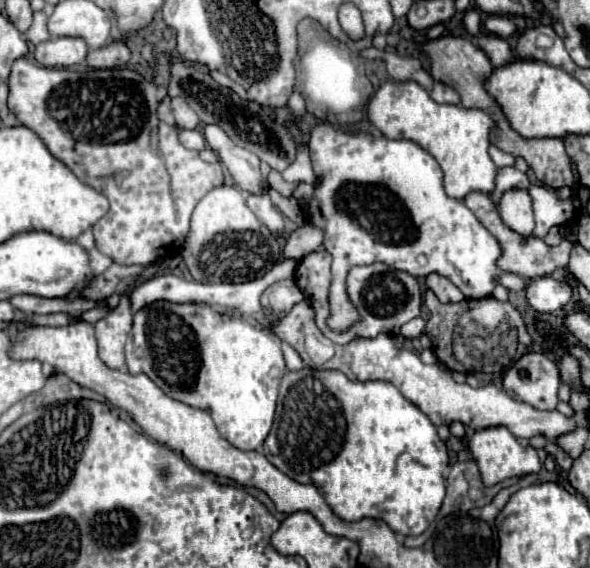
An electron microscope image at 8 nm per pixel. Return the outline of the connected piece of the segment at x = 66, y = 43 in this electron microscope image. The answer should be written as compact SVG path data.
M51 38L35 46L35 60L47 68L67 68L81 64L87 56L87 44L83 38Z

